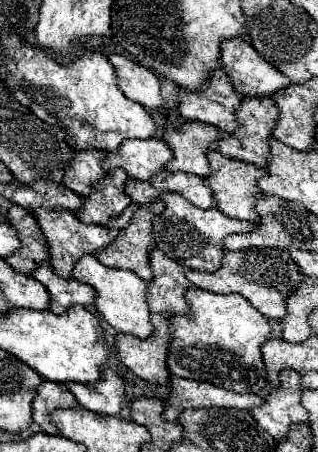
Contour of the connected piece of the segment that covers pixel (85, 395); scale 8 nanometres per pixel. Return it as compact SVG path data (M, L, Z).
M105 369L103 379L95 387L87 387L81 383L67 383L67 389L77 397L81 407L99 415L115 417L121 413L127 401L123 379L113 369Z

